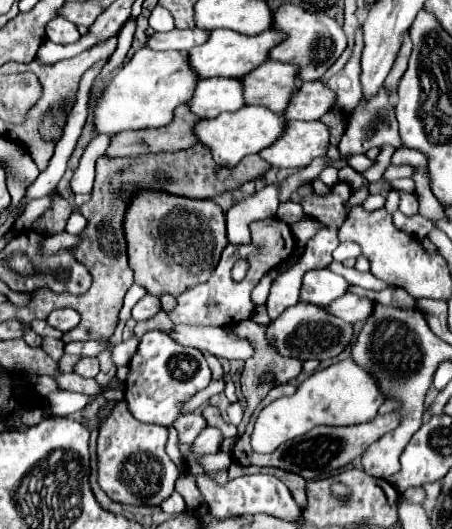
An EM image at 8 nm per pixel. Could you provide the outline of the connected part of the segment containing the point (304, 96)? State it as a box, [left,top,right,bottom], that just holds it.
[286,81,336,121]

